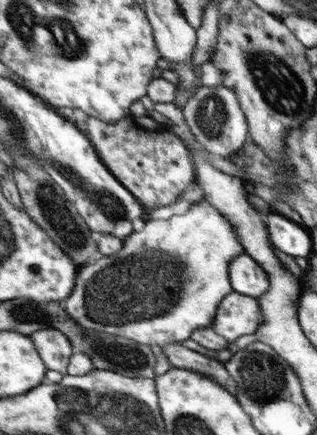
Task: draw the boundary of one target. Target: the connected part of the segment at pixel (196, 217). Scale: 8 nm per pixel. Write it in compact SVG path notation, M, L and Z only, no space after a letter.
M203 199L191 204L181 215L175 214L166 220L148 219L138 234L129 241L125 239L121 251L99 255L84 264L82 272L78 273L78 285L61 305L88 331L107 333L151 347L186 341L195 331L214 324L223 298L234 291L230 284L230 261L243 253L246 248L239 241L231 220Z

